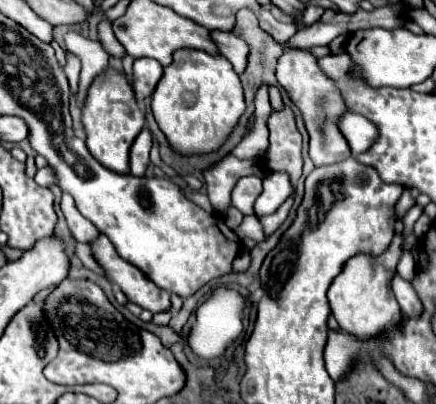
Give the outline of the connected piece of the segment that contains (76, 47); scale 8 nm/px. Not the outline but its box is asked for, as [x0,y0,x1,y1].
[65,32,109,106]

